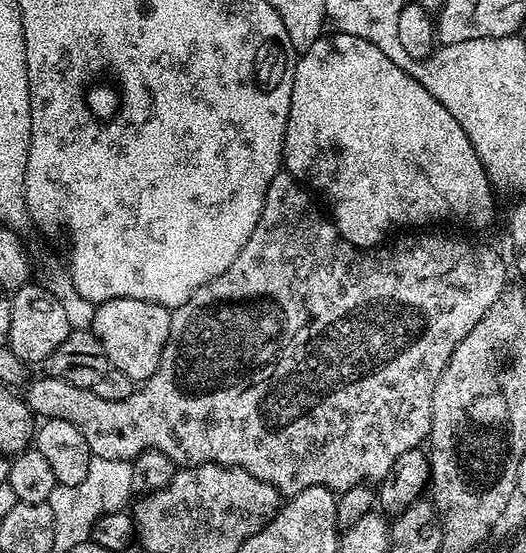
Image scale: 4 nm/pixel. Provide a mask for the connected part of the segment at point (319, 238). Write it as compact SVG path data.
M280 171L270 180L256 231L252 231L240 255L232 259L232 267L228 267L228 271L204 283L204 287L197 289L183 305L171 312L170 334L164 355L160 355L160 367L149 379L141 382L134 393L128 395L128 399L120 399L120 403L108 403L108 399L100 399L100 395L96 395L93 389L72 387L72 383L64 383L64 379L42 375L39 381L31 380L25 386L26 406L39 418L51 417L72 423L72 427L76 427L76 431L88 439L93 456L133 462L142 453L154 449L162 452L178 467L230 465L234 469L248 471L256 475L256 479L276 487L286 499L308 487L328 487L339 495L358 484L381 482L382 477L392 471L392 463L396 463L404 451L419 448L429 438L432 427L432 391L436 391L436 383L440 375L444 375L444 367L448 367L448 359L452 351L456 351L460 339L464 339L464 335L468 335L468 331L472 331L472 327L484 317L488 307L496 303L498 297L494 289L503 292L508 287L506 265L501 255L486 245L477 249L466 241L457 241L454 237L437 237L430 233L434 231L419 232L422 233L419 237L402 235L399 241L391 240L373 249L361 249L339 235L333 220L327 214L325 217L314 206L310 196L311 190L291 173Z

